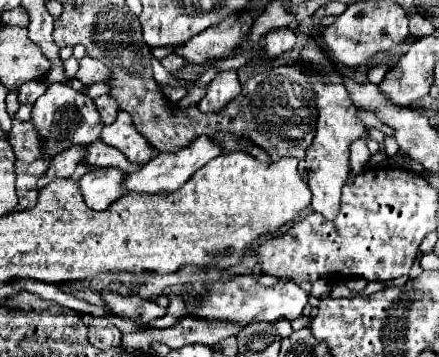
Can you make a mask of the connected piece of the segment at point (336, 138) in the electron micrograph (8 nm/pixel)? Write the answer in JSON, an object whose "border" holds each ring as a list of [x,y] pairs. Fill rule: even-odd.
{"border":[[[313,39],[305,43],[299,53],[297,65],[301,67],[301,71],[305,73],[305,77],[309,77],[309,83],[313,85],[313,91],[317,97],[315,103],[319,111],[317,133],[315,133],[313,143],[307,149],[305,159],[299,161],[299,173],[305,177],[313,193],[313,201],[311,201],[313,211],[321,213],[325,219],[335,219],[339,213],[339,205],[341,205],[341,189],[349,177],[349,145],[355,139],[361,139],[367,129],[359,117],[359,109],[351,101],[341,81],[341,75],[335,71],[335,65],[325,55],[321,45],[317,45]]]}

